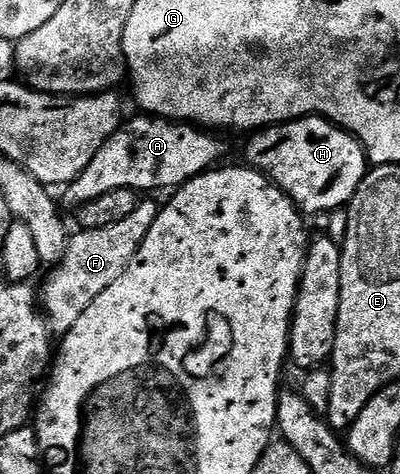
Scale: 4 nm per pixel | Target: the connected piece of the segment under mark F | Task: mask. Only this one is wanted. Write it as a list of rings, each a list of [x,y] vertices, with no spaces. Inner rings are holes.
[[[144,200],[138,208],[134,208],[134,212],[130,212],[130,216],[126,216],[126,220],[118,220],[118,224],[110,224],[110,228],[81,229],[80,234],[73,233],[69,237],[68,247],[62,260],[51,267],[52,275],[45,280],[44,290],[42,286],[42,309],[49,327],[57,335],[63,336],[70,328],[74,328],[74,324],[78,324],[78,316],[82,316],[82,312],[86,312],[86,308],[90,308],[90,304],[94,304],[94,300],[98,300],[98,296],[102,296],[102,292],[106,292],[106,288],[110,288],[110,284],[114,284],[114,280],[118,280],[118,276],[126,272],[142,240],[146,240],[146,232],[150,232],[159,211],[160,206],[157,203]]]

